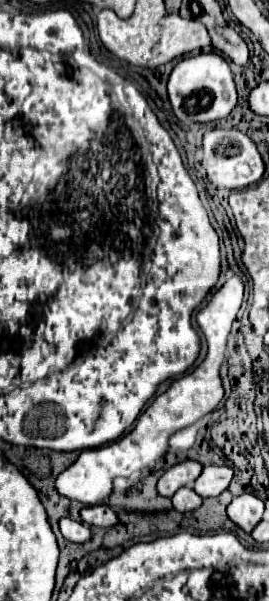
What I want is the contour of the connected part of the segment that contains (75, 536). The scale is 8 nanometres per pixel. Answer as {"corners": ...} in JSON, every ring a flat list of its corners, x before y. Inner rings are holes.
{"corners":[[60,519,60,533,72,541,72,543,86,543,90,539,90,529,84,523,78,523,74,519]]}

